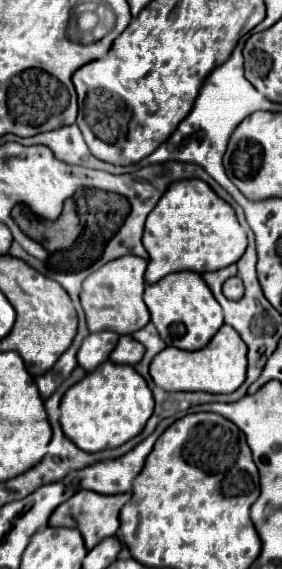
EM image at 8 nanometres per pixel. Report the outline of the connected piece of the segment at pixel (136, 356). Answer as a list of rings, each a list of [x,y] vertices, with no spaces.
[[[121,336],[117,348],[111,354],[111,360],[117,364],[131,364],[135,366],[145,354],[145,346],[139,344],[137,340],[133,340],[131,336]]]

